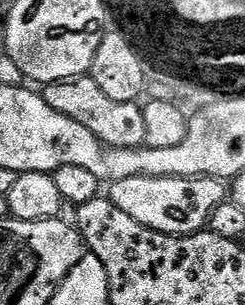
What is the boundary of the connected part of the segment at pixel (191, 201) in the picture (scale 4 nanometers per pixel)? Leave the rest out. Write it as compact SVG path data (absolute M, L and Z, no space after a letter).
M132 176L128 180L116 180L109 183L108 197L120 212L132 216L136 224L147 226L161 234L197 234L207 229L212 212L228 198L228 186L221 178L153 178L152 176Z

